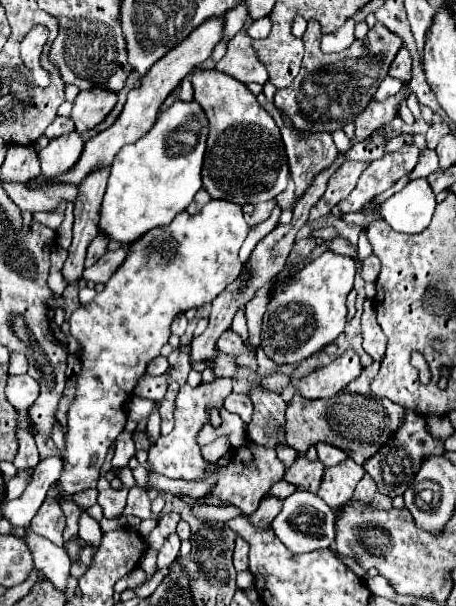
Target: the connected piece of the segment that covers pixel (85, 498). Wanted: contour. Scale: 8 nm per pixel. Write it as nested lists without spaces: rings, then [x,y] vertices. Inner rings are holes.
[[[90,489],[90,491],[86,491],[86,493],[74,495],[72,499],[74,499],[78,505],[82,505],[82,507],[92,507],[92,505],[96,503],[96,495],[98,495],[98,491],[96,491],[96,489]]]

